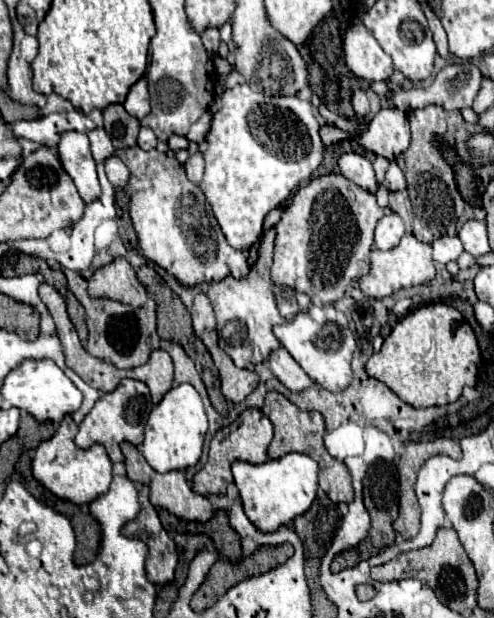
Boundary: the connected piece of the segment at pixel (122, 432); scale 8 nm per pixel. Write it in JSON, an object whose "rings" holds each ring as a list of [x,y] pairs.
{"rings":[[[126,378],[126,380],[122,380],[118,384],[118,388],[114,392],[104,394],[94,404],[94,408],[86,414],[86,418],[82,420],[82,424],[78,428],[74,444],[78,448],[82,448],[82,450],[86,450],[86,448],[90,448],[94,444],[102,444],[114,464],[124,462],[124,456],[120,452],[120,444],[122,442],[130,442],[134,446],[142,444],[144,426],[146,426],[146,420],[148,420],[150,412],[152,412],[152,400],[150,400],[150,392],[148,392],[146,384]]]}

